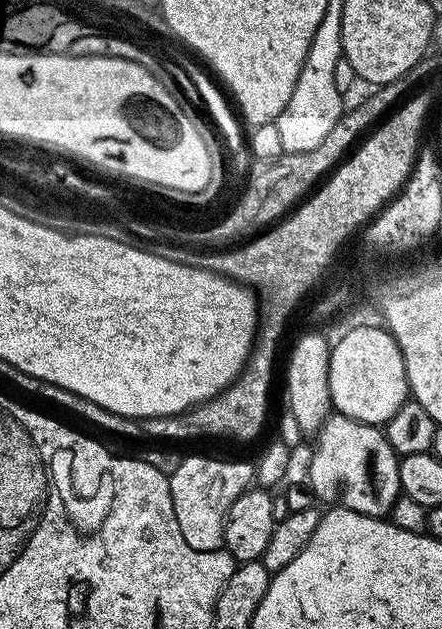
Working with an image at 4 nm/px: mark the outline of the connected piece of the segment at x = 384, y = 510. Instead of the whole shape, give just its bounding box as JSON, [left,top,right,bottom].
[307,413,402,518]

